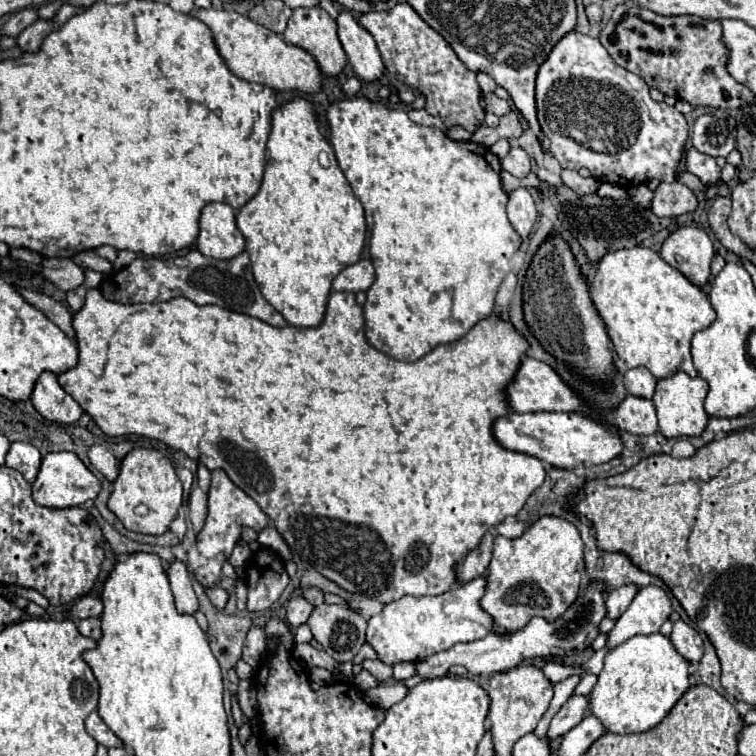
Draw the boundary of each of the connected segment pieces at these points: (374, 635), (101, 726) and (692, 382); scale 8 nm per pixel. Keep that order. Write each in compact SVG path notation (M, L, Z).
M486 575L456 585L450 591L436 597L412 597L404 595L398 601L384 605L382 613L368 621L366 641L376 649L378 659L396 665L400 661L422 661L438 651L446 651L460 641L484 639L494 629L494 619L480 607L480 599L486 593Z
M94 711L86 719L86 731L104 747L124 747L124 743L110 731L110 727L100 719L100 715Z
M678 371L672 377L660 379L656 383L656 393L652 397L658 413L660 433L668 439L700 435L708 425L708 413L704 411L706 393L708 393L708 383L702 377L690 377L684 371Z

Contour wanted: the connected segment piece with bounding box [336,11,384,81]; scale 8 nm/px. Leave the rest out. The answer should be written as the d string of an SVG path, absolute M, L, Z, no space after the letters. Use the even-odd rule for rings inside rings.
M348 11L340 13L336 23L338 37L354 73L364 81L380 81L384 73L384 63L374 37L362 25L358 25L358 21Z

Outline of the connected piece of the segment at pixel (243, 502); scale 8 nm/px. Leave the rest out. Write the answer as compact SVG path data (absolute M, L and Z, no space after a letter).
M222 469L212 471L210 489L208 489L208 515L206 521L198 533L198 551L208 561L206 565L194 569L194 577L200 585L214 585L222 575L222 565L230 557L234 545L240 541L242 527L252 527L254 531L262 531L268 525L266 513L256 505L254 499L250 499L240 487L236 487L230 477Z

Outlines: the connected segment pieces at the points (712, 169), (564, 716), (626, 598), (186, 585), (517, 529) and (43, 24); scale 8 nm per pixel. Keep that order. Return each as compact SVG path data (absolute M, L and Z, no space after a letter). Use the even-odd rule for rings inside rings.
M690 147L684 157L684 167L696 175L702 183L716 183L720 179L720 167L714 157L700 153L696 147Z
M572 695L562 705L562 709L554 715L554 719L550 723L550 729L548 729L548 737L556 739L558 735L564 735L572 727L576 727L586 717L588 705L590 705L588 697L584 697L584 695Z
M634 583L622 585L622 587L614 589L614 591L610 591L610 593L608 593L608 599L606 599L608 617L610 617L610 619L618 619L618 617L628 609L628 605L632 603L636 591L638 591L638 587L634 587Z
M174 559L174 563L170 563L170 567L168 567L168 577L170 577L170 587L172 587L172 595L174 595L178 611L192 615L198 609L198 599L192 589L190 573L188 573L184 561Z
M508 519L508 521L502 521L496 525L496 531L508 539L516 539L524 533L526 529L526 523L524 521L518 521L518 519Z
M38 19L36 23L32 23L30 27L26 27L20 35L18 35L18 45L20 49L26 51L38 51L42 45L42 39L56 29L56 23L52 19Z

